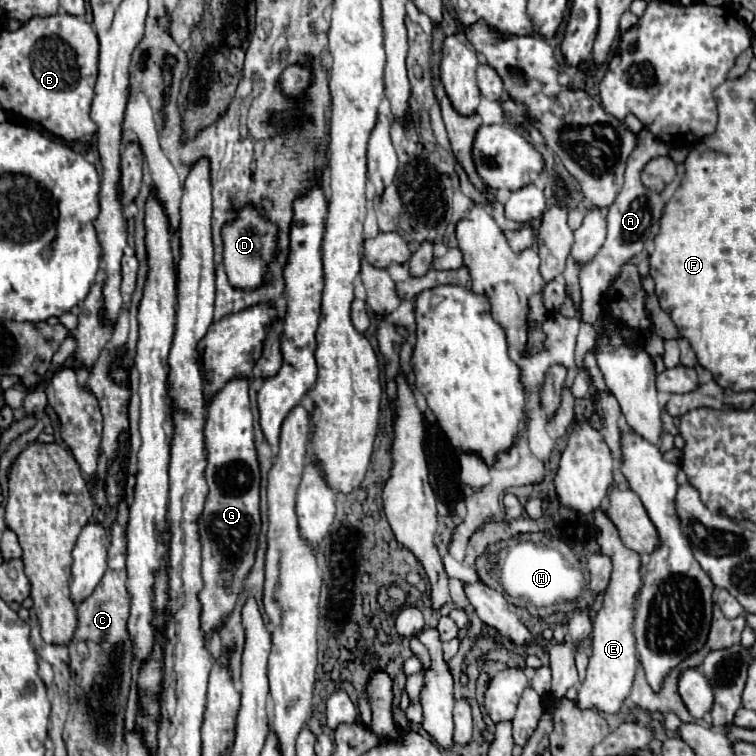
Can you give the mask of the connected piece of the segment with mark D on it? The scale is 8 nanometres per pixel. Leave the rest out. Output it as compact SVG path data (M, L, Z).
M246 205L238 213L236 221L232 221L222 229L222 239L224 239L224 267L230 283L240 289L258 287L266 273L266 265L274 259L276 225L272 225L256 207Z

